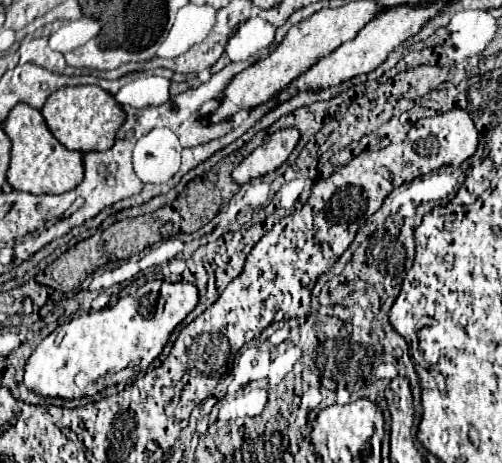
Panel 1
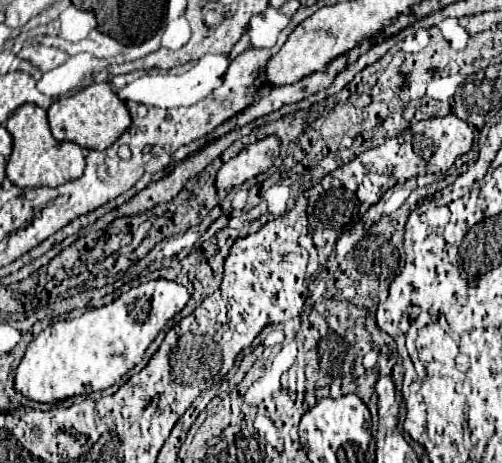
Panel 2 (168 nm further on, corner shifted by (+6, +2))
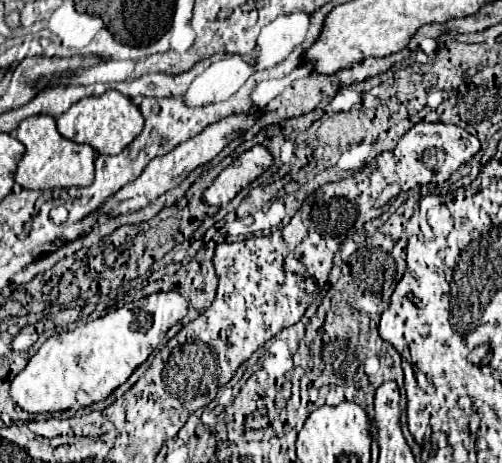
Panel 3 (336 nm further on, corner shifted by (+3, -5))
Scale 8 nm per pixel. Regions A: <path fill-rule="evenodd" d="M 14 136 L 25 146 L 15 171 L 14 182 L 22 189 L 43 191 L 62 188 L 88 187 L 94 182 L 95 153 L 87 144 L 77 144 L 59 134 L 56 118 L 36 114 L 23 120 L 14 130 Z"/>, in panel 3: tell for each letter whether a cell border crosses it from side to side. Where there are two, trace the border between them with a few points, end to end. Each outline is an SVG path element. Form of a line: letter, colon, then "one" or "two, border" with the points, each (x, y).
A: one

